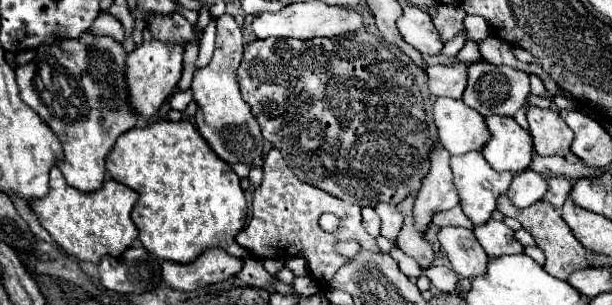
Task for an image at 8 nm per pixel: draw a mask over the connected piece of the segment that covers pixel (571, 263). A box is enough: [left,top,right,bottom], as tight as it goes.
[496,194,594,280]

